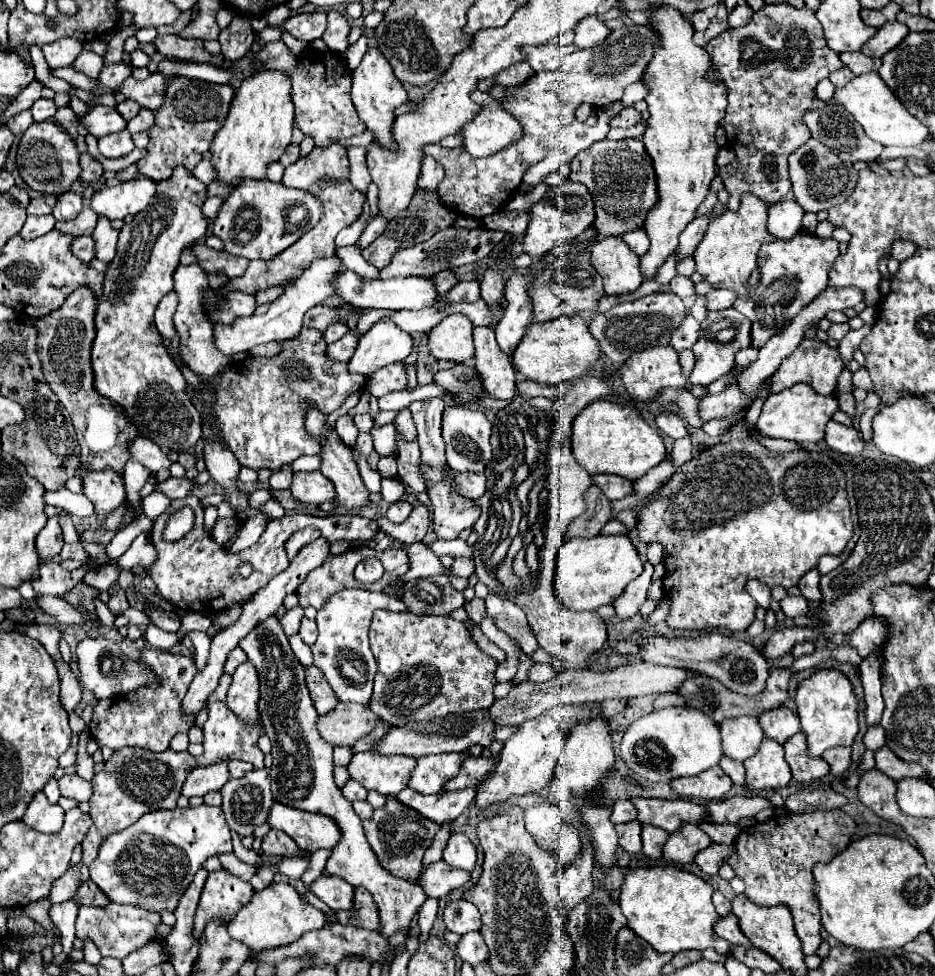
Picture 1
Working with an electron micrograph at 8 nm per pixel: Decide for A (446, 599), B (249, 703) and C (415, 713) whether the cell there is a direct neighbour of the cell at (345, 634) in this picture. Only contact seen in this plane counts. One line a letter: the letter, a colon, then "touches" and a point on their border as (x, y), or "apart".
A: touches (404, 603)
B: apart
C: touches (370, 648)

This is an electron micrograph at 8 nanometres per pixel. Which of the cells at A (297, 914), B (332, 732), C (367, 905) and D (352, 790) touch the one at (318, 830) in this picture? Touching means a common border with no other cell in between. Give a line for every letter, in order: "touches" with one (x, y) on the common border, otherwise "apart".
A: apart
B: apart
C: apart
D: apart

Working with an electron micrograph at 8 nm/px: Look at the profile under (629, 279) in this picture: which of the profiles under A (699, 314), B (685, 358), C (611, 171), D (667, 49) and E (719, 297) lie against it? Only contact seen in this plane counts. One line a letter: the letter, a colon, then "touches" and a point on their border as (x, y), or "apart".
A: apart
B: apart
C: touches (610, 236)
D: touches (641, 269)
E: apart

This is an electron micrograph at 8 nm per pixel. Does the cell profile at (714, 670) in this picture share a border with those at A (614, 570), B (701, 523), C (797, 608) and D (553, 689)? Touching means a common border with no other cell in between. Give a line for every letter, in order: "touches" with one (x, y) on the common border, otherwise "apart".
A: apart
B: touches (719, 629)
C: apart
D: touches (668, 665)

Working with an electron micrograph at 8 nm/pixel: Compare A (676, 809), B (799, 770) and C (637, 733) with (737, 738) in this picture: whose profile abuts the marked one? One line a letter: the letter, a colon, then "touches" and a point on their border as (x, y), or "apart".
A: apart
B: apart
C: touches (721, 738)

